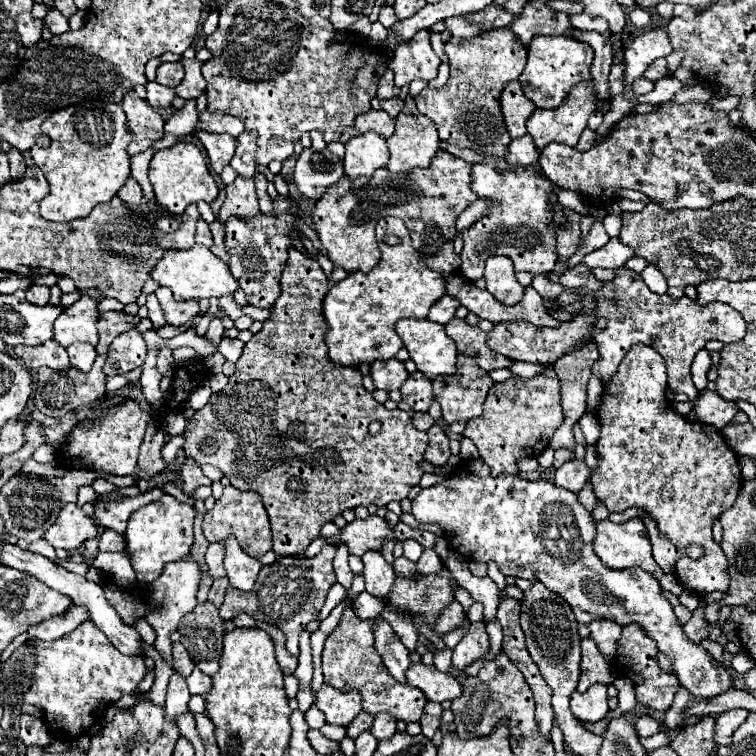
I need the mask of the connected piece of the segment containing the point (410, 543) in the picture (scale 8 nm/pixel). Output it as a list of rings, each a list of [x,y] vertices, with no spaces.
[[[405,540],[403,548],[405,548],[405,558],[409,558],[411,562],[417,562],[423,552],[423,546],[417,540]]]

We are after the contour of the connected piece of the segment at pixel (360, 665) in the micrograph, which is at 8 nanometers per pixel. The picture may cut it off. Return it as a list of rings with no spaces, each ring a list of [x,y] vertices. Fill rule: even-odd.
[[[351,608],[345,610],[339,626],[325,640],[325,650],[323,650],[323,678],[325,678],[325,682],[335,688],[341,688],[343,692],[347,692],[347,690],[361,692],[363,710],[373,716],[379,712],[387,712],[395,720],[419,722],[419,716],[421,716],[423,706],[427,702],[425,694],[411,684],[397,682],[387,672],[373,642],[375,640],[373,640],[371,620],[359,620]]]

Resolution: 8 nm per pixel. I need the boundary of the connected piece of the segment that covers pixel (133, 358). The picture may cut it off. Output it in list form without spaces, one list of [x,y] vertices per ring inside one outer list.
[[[129,330],[123,336],[117,336],[107,352],[107,362],[105,362],[105,374],[113,376],[113,374],[125,374],[133,368],[143,366],[145,362],[145,340],[141,336],[141,332],[137,330]]]

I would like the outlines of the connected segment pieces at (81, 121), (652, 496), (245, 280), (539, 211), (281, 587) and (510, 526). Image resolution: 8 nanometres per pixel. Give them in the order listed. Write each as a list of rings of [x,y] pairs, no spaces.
[[[99,100],[97,106],[69,106],[65,110],[53,112],[41,126],[43,134],[51,138],[49,148],[31,148],[31,156],[35,164],[43,170],[49,182],[49,194],[41,200],[39,212],[45,220],[51,222],[71,222],[75,218],[87,216],[97,204],[111,202],[111,198],[119,192],[119,188],[129,178],[129,154],[127,146],[131,142],[131,132],[127,128],[127,116],[121,104]]]
[[[635,344],[629,348],[625,358],[615,372],[615,378],[603,382],[603,396],[595,410],[595,416],[601,424],[601,436],[595,444],[599,454],[599,464],[591,476],[593,492],[599,502],[603,502],[611,512],[623,512],[631,506],[647,510],[657,522],[663,536],[667,536],[677,548],[687,548],[691,544],[701,544],[705,556],[691,560],[681,556],[675,564],[675,578],[685,590],[691,592],[725,592],[729,586],[727,578],[727,558],[719,544],[711,538],[713,522],[735,504],[735,498],[741,488],[741,466],[737,454],[723,440],[721,430],[707,424],[689,422],[685,416],[673,412],[671,402],[665,396],[667,372],[665,360],[651,350],[649,346]]]
[[[277,196],[273,200],[271,214],[259,214],[253,220],[243,220],[239,216],[231,216],[225,220],[225,250],[229,252],[229,270],[233,278],[239,282],[241,290],[247,294],[251,306],[271,308],[281,294],[279,278],[287,262],[287,252],[295,246],[289,232],[299,232],[295,218],[301,216],[299,204],[289,196]]]
[[[473,164],[471,168],[471,190],[479,198],[489,198],[491,208],[489,214],[479,218],[475,224],[471,224],[467,230],[463,230],[463,252],[461,252],[461,274],[467,280],[479,280],[483,276],[483,266],[489,254],[507,254],[507,258],[513,260],[515,270],[525,270],[533,274],[549,274],[557,262],[557,250],[555,250],[555,228],[553,228],[553,208],[551,208],[551,194],[553,194],[553,182],[547,180],[539,170],[533,168],[507,168],[507,172],[497,170],[495,164]]]
[[[325,546],[315,558],[277,558],[271,566],[263,566],[253,592],[241,592],[235,588],[227,588],[225,602],[219,608],[219,614],[223,620],[233,620],[237,614],[249,614],[251,618],[259,622],[275,624],[287,638],[287,650],[293,656],[299,656],[299,634],[305,630],[305,626],[317,618],[319,610],[325,604],[329,588],[335,584],[333,574],[333,558],[337,548]]]
[[[475,458],[469,460],[459,474],[449,476],[447,480],[431,488],[423,488],[419,496],[413,500],[413,516],[419,522],[433,522],[443,526],[445,538],[457,554],[469,560],[481,560],[481,562],[493,560],[505,576],[525,578],[531,582],[545,584],[551,592],[561,596],[571,606],[579,624],[589,624],[591,620],[599,620],[599,618],[613,620],[619,626],[627,626],[633,622],[639,624],[643,632],[647,632],[647,636],[651,636],[657,642],[659,650],[673,660],[673,672],[691,694],[699,698],[713,698],[733,688],[733,680],[725,670],[725,666],[721,666],[699,644],[693,644],[685,638],[683,628],[673,614],[673,606],[669,604],[669,600],[663,598],[659,582],[649,572],[641,568],[613,570],[599,560],[599,556],[593,552],[595,522],[591,518],[591,512],[587,512],[579,504],[577,494],[567,492],[565,488],[559,488],[543,480],[531,482],[513,474],[491,476],[487,464],[481,458]]]

